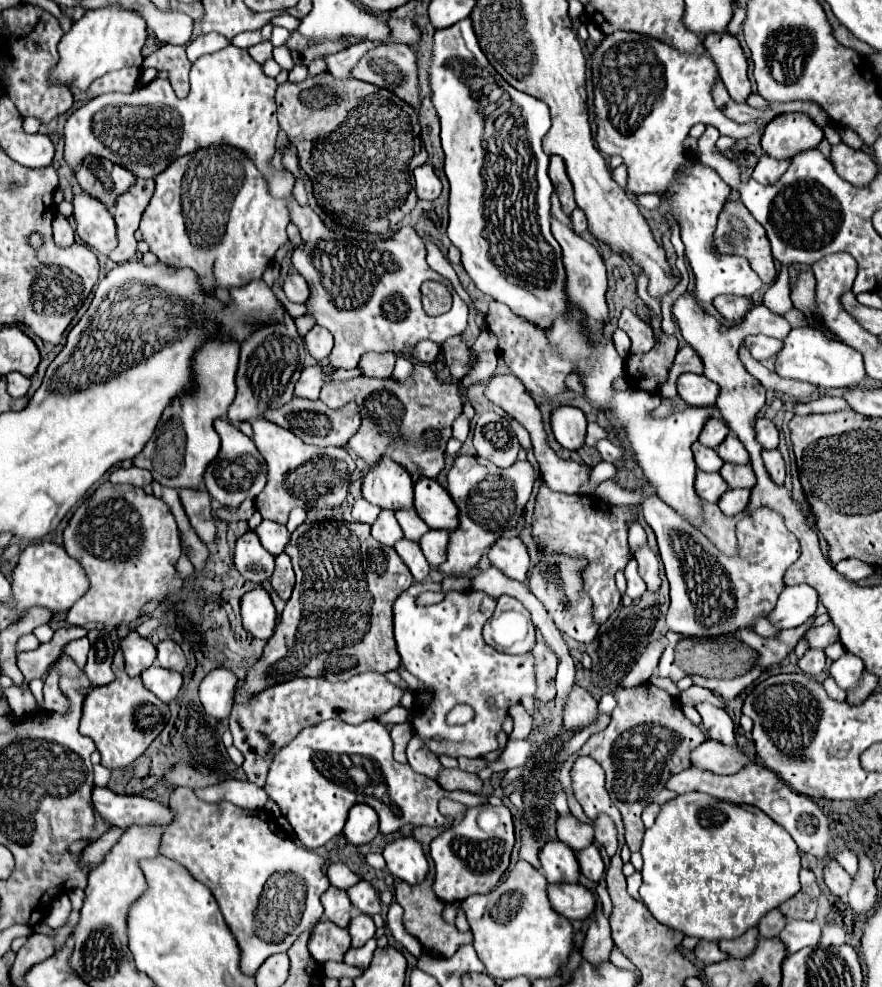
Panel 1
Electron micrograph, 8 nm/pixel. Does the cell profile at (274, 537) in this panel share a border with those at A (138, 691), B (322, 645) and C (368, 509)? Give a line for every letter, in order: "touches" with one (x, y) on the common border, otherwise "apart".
A: apart
B: touches (287, 542)
C: apart

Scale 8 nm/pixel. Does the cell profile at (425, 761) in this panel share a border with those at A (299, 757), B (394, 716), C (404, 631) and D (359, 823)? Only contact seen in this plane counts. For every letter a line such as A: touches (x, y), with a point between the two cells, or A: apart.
A: touches (421, 773)
B: apart
C: touches (426, 746)
D: apart

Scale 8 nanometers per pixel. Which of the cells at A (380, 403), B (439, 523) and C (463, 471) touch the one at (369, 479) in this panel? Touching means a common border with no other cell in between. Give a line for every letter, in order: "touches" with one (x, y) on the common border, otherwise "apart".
A: touches (392, 460)
B: touches (413, 495)
C: apart

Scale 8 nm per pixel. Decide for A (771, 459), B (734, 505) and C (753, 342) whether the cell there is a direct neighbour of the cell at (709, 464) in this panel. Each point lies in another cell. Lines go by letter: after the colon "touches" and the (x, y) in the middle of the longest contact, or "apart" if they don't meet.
A: apart
B: apart
C: apart

